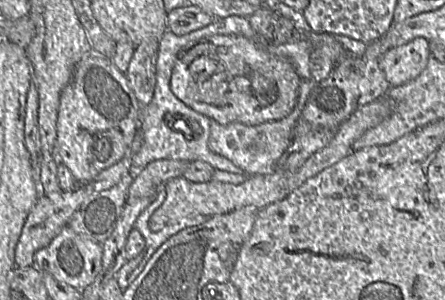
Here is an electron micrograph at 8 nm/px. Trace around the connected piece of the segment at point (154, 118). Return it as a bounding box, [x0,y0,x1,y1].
[129,16,312,174]

